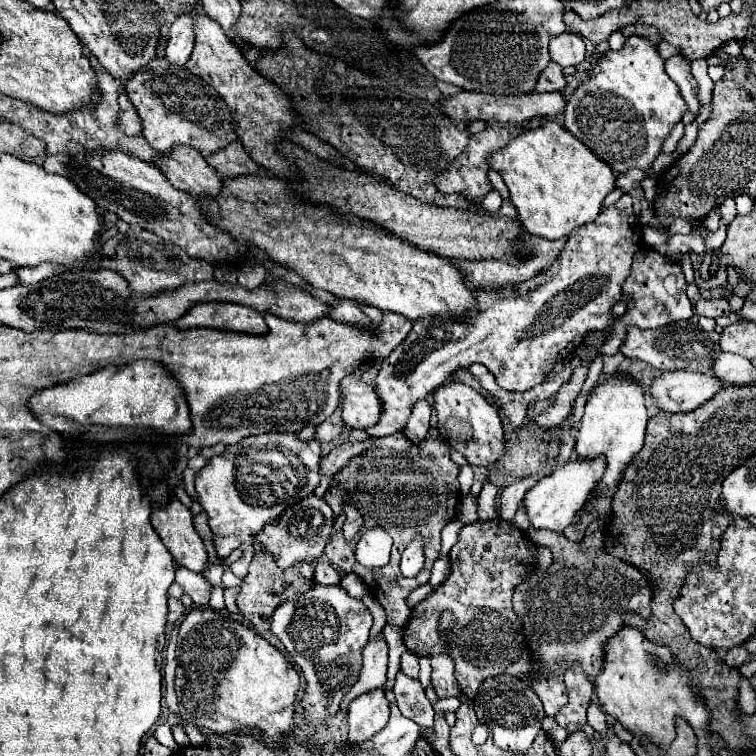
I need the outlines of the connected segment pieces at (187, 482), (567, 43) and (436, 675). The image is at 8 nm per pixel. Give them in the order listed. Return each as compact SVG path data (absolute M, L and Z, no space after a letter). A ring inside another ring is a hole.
M186 468L183 472L183 483L185 490L190 497L197 498L194 480L195 480L196 471L191 468Z
M562 33L550 41L550 57L560 67L578 65L586 59L584 39L574 33Z
M448 651L440 655L432 655L432 685L438 697L458 697L460 685L454 677L454 659Z

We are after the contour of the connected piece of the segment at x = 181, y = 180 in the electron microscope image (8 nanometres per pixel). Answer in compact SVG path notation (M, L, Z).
M178 145L172 149L170 155L160 153L158 161L154 163L176 189L182 189L190 195L214 197L222 187L222 179L218 177L218 173L214 173L204 157L192 147Z

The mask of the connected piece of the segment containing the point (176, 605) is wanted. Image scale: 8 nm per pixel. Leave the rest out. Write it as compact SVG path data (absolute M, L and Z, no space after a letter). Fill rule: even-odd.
M168 597L168 625L178 623L184 617L184 613L186 613L186 609L184 609L182 601L174 599L174 597Z

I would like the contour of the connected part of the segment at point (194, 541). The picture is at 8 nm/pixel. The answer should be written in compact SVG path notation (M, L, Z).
M174 495L170 497L170 501L168 501L162 509L154 509L152 527L160 533L162 543L166 545L166 549L172 553L174 561L176 561L180 567L186 567L186 569L196 571L196 573L202 573L202 571L208 567L208 553L206 553L206 549L204 549L204 543L202 543L200 535L194 531L192 513L190 513L190 509L186 509Z

